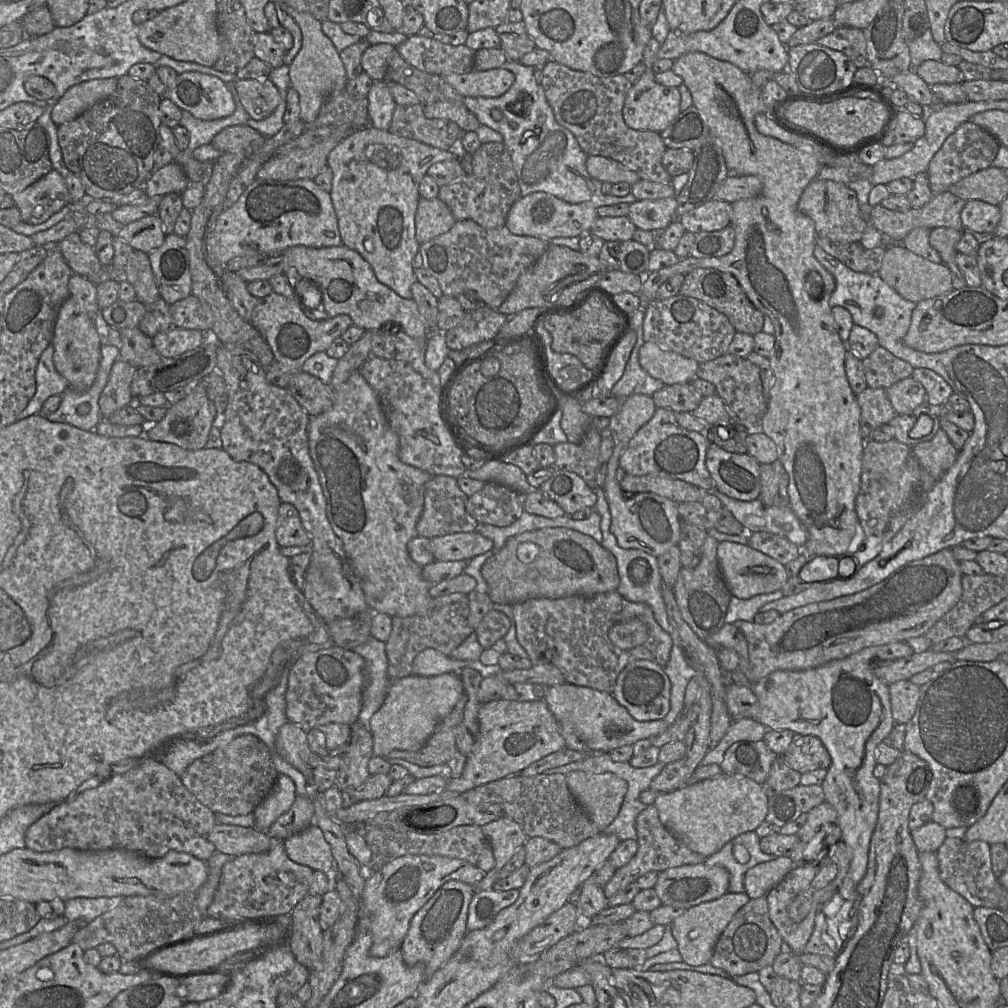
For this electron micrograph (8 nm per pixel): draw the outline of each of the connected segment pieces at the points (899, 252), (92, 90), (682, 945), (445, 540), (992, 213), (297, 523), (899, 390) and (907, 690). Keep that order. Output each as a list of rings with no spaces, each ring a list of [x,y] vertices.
[[[902,243],[887,248],[878,274],[899,295],[914,303],[942,296],[954,290],[951,272],[944,263],[933,263],[906,249]]]
[[[118,78],[93,79],[69,88],[52,109],[51,118],[57,125],[71,121],[92,105],[110,96]]]
[[[729,893],[721,897],[703,902],[688,908],[671,924],[672,934],[677,942],[677,949],[683,962],[691,966],[701,966],[710,963],[716,943],[728,926],[736,912],[748,903],[750,897],[744,893]]]
[[[460,532],[430,539],[435,561],[471,560],[493,548],[493,541],[477,532]]]
[[[969,200],[961,212],[961,222],[966,231],[992,235],[1000,221],[999,206],[981,200]]]
[[[290,503],[279,505],[276,541],[281,547],[300,546],[309,547],[311,539],[304,530],[297,509]]]
[[[911,376],[887,388],[886,395],[896,415],[911,414],[914,409],[927,404],[927,393],[924,386]]]
[[[900,680],[889,685],[892,717],[895,724],[908,723],[916,712],[921,687],[910,680]]]

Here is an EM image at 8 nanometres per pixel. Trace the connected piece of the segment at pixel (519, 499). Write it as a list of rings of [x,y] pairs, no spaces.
[[[487,482],[466,501],[465,509],[477,523],[506,527],[523,513],[525,495],[505,485]]]

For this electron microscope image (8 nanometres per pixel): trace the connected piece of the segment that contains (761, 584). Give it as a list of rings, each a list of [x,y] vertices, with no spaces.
[[[719,542],[717,558],[722,577],[731,593],[739,599],[749,599],[760,594],[768,594],[781,590],[788,580],[784,565],[777,560],[751,548],[733,542]]]

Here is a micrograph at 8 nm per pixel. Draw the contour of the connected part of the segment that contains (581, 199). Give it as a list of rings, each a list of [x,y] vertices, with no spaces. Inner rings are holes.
[[[507,61],[503,68],[511,71],[515,80],[512,86],[499,97],[464,97],[464,105],[479,120],[482,125],[500,133],[503,137],[503,143],[506,146],[512,160],[512,164],[517,175],[518,184],[521,190],[521,196],[526,196],[533,192],[546,192],[557,198],[560,198],[571,204],[588,203],[596,209],[601,206],[615,205],[616,202],[622,202],[621,197],[605,195],[602,193],[602,182],[591,177],[586,168],[588,155],[582,150],[575,136],[565,127],[561,126],[555,119],[553,110],[549,105],[542,85],[539,84],[534,76],[535,67],[525,66],[519,61]],[[492,109],[499,109],[503,118],[495,121],[491,116]]]

